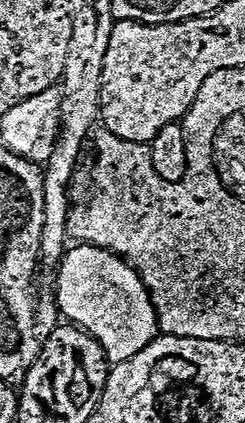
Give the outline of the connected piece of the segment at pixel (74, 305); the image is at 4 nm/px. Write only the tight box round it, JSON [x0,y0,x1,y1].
[55,242,158,364]

